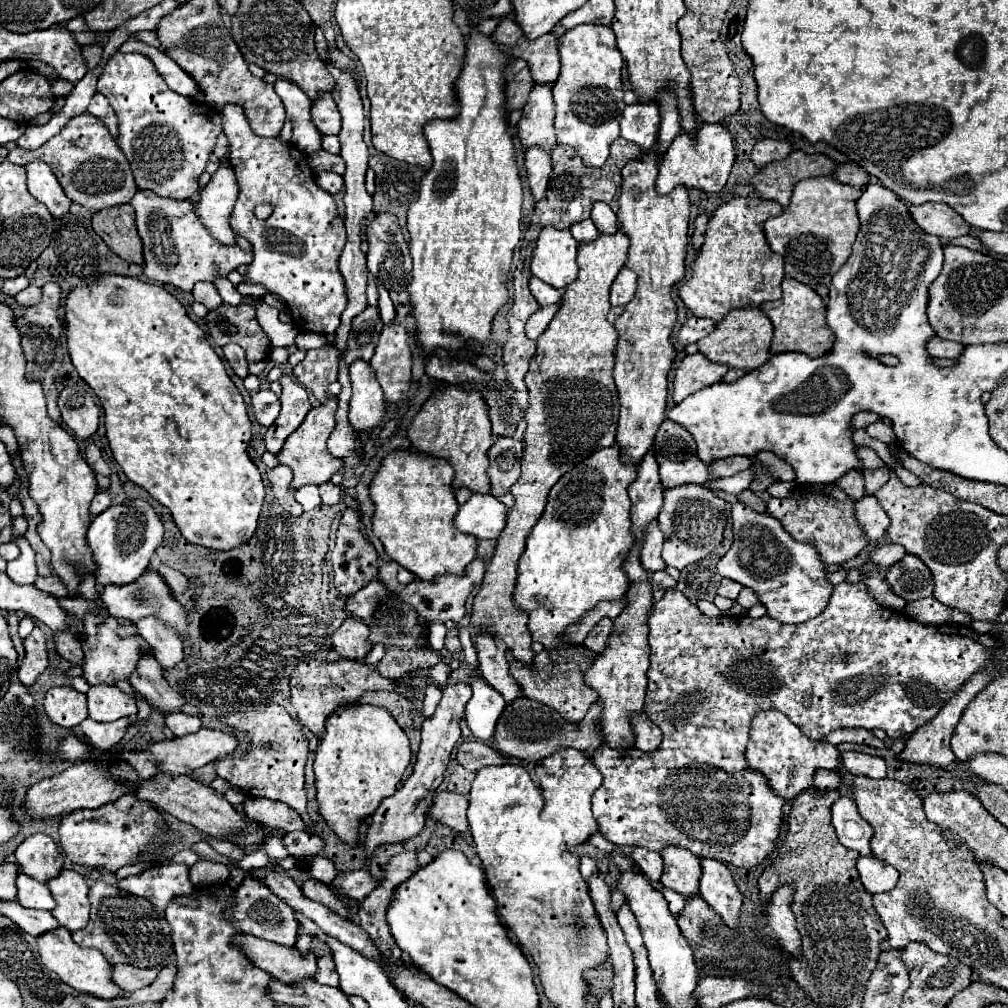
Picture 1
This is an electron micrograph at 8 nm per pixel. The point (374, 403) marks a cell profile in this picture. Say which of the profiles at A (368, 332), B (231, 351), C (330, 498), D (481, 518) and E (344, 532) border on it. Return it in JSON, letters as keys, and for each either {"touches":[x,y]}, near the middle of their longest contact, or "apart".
{"A":{"touches":[360,359]},"B":"apart","C":"apart","D":"apart","E":"apart"}

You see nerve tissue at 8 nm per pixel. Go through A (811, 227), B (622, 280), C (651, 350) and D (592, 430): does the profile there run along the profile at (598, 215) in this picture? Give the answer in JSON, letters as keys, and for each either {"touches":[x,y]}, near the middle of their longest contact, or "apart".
{"A":"apart","B":"apart","C":{"touches":[617,220]},"D":{"touches":[608,232]}}

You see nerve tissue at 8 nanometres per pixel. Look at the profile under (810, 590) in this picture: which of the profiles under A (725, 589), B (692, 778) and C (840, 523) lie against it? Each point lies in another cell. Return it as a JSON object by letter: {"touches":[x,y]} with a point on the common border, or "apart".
{"A":{"touches":[734,580]},"B":{"touches":[806,620]},"C":{"touches":[797,539]}}

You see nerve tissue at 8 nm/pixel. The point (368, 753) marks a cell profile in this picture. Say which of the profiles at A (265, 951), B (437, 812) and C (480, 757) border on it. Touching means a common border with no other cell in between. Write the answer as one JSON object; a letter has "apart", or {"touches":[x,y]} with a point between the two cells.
{"A":"apart","B":"apart","C":"apart"}

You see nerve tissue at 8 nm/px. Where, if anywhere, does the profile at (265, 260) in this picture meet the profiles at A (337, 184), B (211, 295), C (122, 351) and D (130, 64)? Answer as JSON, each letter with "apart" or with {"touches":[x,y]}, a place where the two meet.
{"A":{"touches":[322,187]},"B":"apart","C":"apart","D":{"touches":[221,119]}}

